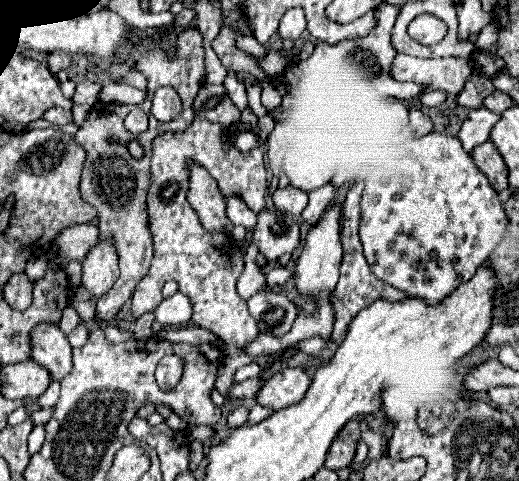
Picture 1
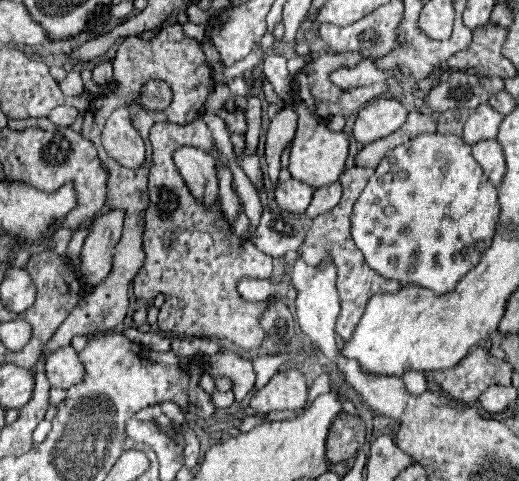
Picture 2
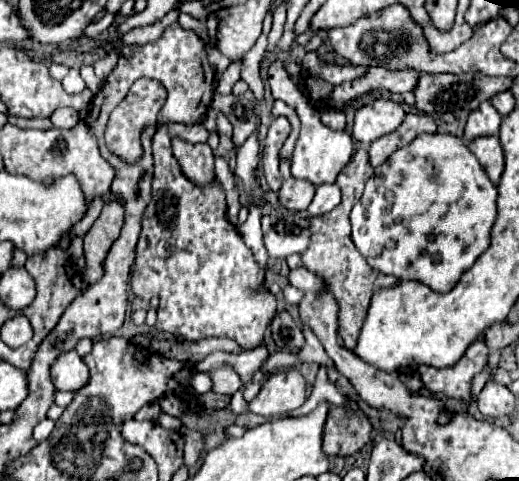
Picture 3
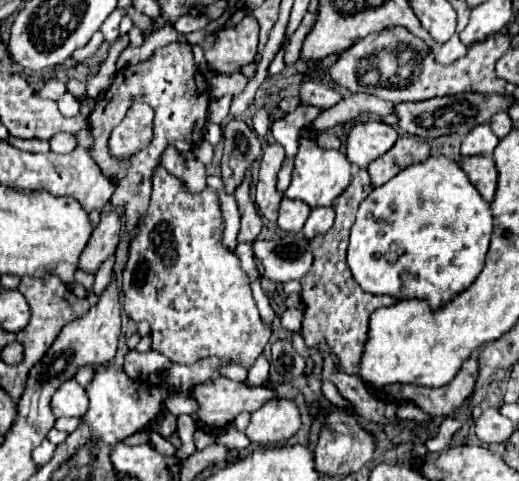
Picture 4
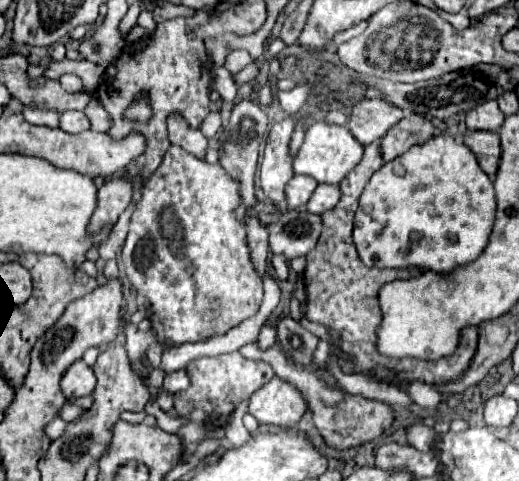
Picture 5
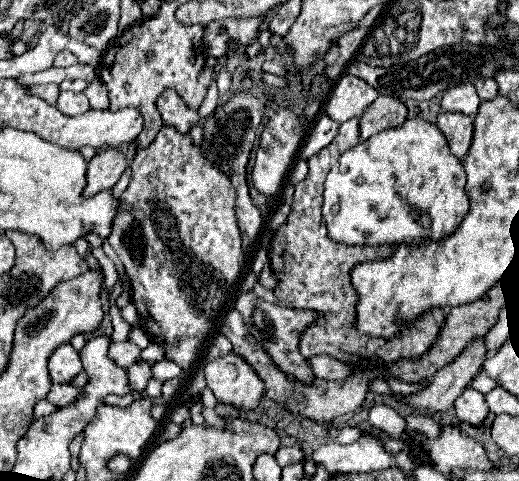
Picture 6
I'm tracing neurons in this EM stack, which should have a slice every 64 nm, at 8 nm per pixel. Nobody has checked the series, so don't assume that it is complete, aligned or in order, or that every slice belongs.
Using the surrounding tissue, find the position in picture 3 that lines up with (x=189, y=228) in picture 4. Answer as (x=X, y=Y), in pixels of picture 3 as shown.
(x=194, y=205)

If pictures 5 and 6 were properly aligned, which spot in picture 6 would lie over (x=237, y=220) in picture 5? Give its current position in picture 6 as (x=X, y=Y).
(x=232, y=209)

